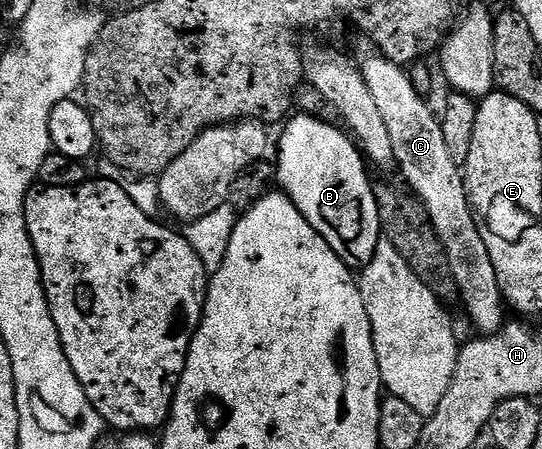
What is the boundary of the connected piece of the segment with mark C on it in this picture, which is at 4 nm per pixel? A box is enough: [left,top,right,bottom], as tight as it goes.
[361,53,505,336]

